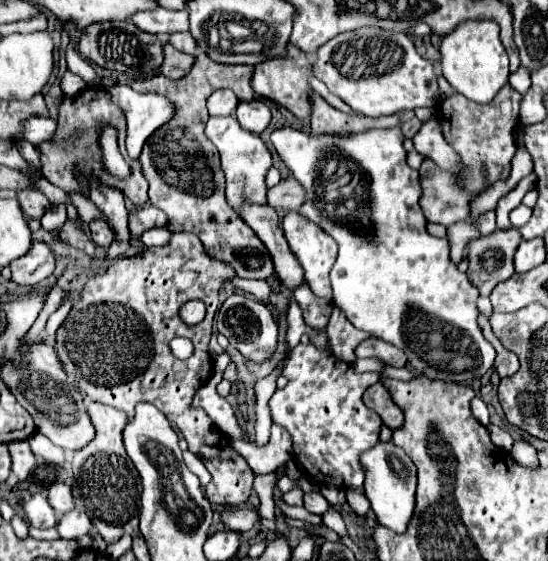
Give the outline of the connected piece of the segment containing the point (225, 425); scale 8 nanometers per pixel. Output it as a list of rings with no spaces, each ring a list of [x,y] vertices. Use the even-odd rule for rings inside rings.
[[[215,373],[193,397],[193,405],[195,407],[201,407],[209,417],[211,421],[227,435],[227,437],[233,437],[233,439],[245,439],[243,435],[243,429],[231,409],[231,405],[221,397],[217,395],[215,391],[215,385],[223,379],[223,373]]]

